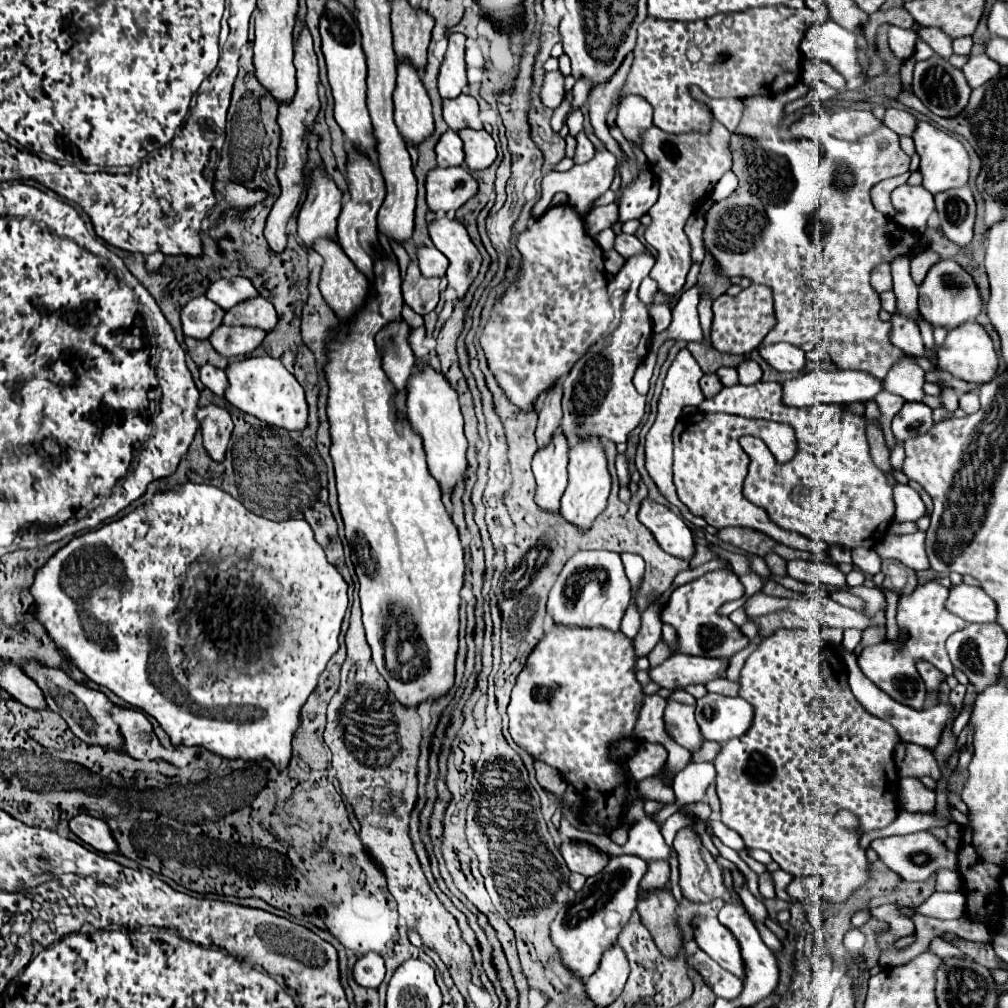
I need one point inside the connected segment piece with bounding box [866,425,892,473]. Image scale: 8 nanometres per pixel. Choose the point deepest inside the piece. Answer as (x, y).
(881, 455)

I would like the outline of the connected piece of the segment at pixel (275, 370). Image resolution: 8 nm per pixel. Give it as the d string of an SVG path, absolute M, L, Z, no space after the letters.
M248 357L246 361L232 363L226 369L230 387L226 391L226 399L238 407L240 411L280 429L302 431L308 427L308 403L302 385L292 377L292 373L274 357Z

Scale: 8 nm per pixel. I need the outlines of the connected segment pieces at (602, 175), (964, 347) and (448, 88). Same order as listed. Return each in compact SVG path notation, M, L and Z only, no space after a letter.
M598 151L596 157L594 157L592 161L588 161L588 163L584 163L584 165L574 165L570 171L564 171L564 173L560 173L560 171L548 173L548 175L542 179L542 197L540 197L540 201L534 205L532 215L534 215L534 217L540 217L540 215L548 209L548 205L550 205L550 201L552 201L552 195L558 193L558 191L564 191L564 193L568 195L570 207L574 207L574 209L580 213L580 217L586 219L588 213L590 213L590 209L592 209L592 203L610 189L610 183L612 183L612 179L614 179L614 167L616 167L616 165L616 157L614 157L612 153L608 153L608 151Z
M968 321L968 323L962 323L960 327L948 331L944 345L938 347L938 369L948 371L954 377L972 381L972 383L992 381L998 371L998 355L994 351L992 339L986 333L986 329L976 321Z
M450 33L450 45L444 55L440 75L438 75L438 91L446 99L454 99L460 93L466 93L468 79L466 79L466 63L464 63L464 47L466 37L462 33Z

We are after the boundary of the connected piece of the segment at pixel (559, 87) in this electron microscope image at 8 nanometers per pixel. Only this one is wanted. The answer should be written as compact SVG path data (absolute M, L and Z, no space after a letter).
M550 71L546 73L546 81L544 81L544 87L542 87L542 101L546 107L550 109L556 109L564 97L564 75L560 71Z

